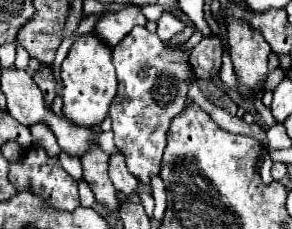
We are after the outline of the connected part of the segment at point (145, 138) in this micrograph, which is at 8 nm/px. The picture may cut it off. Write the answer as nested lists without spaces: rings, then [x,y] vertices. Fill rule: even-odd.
[[[135,26],[123,42],[113,46],[113,64],[117,70],[117,96],[111,102],[109,116],[113,120],[115,146],[123,152],[129,172],[143,184],[159,174],[165,150],[167,126],[187,104],[187,78],[193,76],[187,52],[165,44],[143,26]]]

